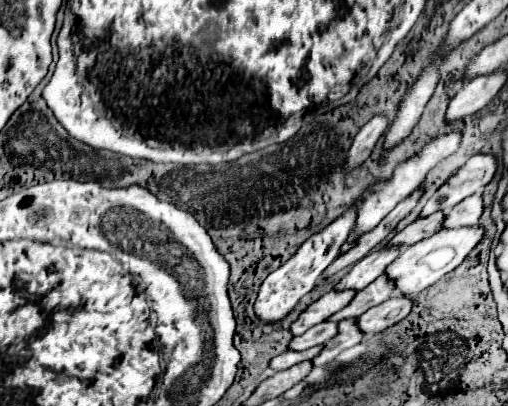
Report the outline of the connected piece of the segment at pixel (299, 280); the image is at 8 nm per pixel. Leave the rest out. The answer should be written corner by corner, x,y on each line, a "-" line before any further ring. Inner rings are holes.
359,202
349,208
341,218
337,218
335,222
331,222
331,226
323,228
319,234
313,234
307,242
303,242
299,246
299,250
293,254
293,258
289,262
285,262
281,268
277,268
275,272
271,272
265,282
261,284
261,290
257,294
257,300
255,300
255,314
257,318
263,322
263,324
275,324
275,322
281,322
293,308
295,304
315,288
321,272
337,258
339,254
339,248
341,244
347,240
349,236
349,230
355,222
355,212
357,212
357,206

